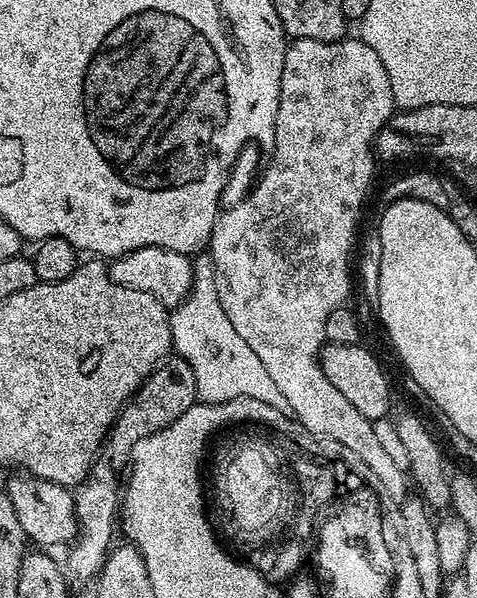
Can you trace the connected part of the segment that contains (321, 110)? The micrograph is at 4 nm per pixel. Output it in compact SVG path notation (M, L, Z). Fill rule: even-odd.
M292 40L284 55L276 141L270 149L272 157L268 160L268 169L261 174L260 181L245 200L238 201L233 208L225 207L216 217L210 255L218 302L222 302L226 318L230 318L234 330L238 330L250 350L258 354L274 386L278 386L286 402L290 402L291 415L306 426L306 430L334 438L334 442L342 442L346 450L358 454L358 458L374 470L378 482L382 482L382 490L393 498L400 498L409 491L408 486L410 488L405 469L390 459L374 435L373 421L364 418L346 400L323 373L320 364L321 352L326 345L326 318L347 301L344 299L352 288L348 259L356 240L360 207L368 196L368 187L378 165L374 155L376 135L396 111L386 66L382 66L378 54L374 54L364 40Z

